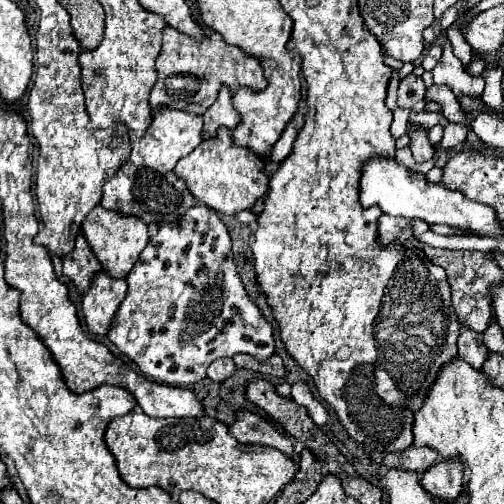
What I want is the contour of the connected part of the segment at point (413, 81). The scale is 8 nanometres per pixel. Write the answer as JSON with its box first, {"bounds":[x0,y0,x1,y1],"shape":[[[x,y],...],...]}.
{"bounds":[396,75,426,109],"shape":[[[408,75],[400,87],[398,87],[398,97],[396,97],[396,105],[398,107],[406,107],[406,109],[412,109],[414,103],[422,101],[424,99],[424,93],[426,93],[426,87],[424,87],[424,81],[416,75]]]}

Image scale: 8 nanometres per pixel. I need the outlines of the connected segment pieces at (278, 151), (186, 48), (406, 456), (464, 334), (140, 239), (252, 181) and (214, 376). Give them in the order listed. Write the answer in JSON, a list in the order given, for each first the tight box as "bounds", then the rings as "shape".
[{"bounds":[268,125,298,163],"shape":[[[288,125],[282,133],[282,137],[276,141],[276,145],[272,147],[272,153],[268,157],[268,161],[272,163],[282,163],[290,153],[292,153],[292,147],[294,147],[294,141],[296,141],[296,135],[298,135],[298,129],[296,125]]]},{"bounds":[150,27,268,115],"shape":[[[166,27],[164,29],[164,45],[162,53],[156,61],[158,81],[150,93],[152,109],[178,109],[192,115],[204,115],[206,109],[216,101],[220,87],[226,85],[232,93],[240,87],[248,87],[252,91],[264,91],[268,87],[264,79],[264,69],[258,59],[244,55],[238,47],[224,43],[222,39],[202,39],[200,43],[180,35],[180,31]]]},{"bounds":[382,447,438,475],"shape":[[[410,447],[400,453],[388,453],[382,459],[382,465],[390,467],[390,469],[412,471],[412,473],[420,475],[420,473],[428,471],[436,463],[436,459],[438,459],[438,455],[430,447]]]},{"bounds":[458,325,488,371],"shape":[[[462,325],[460,337],[458,337],[458,357],[468,365],[472,365],[476,371],[480,371],[488,357],[488,349],[482,343],[482,335],[476,335],[474,331],[468,331]]]},{"bounds":[82,207,148,279],"shape":[[[94,207],[90,215],[86,217],[82,225],[82,233],[92,247],[96,259],[100,261],[102,269],[112,279],[126,279],[126,275],[132,271],[134,263],[138,261],[140,253],[148,245],[148,227],[146,223],[140,223],[140,219],[128,219],[122,215],[112,215],[112,211],[104,211],[104,207]]]},{"bounds":[174,127,268,215],"shape":[[[220,127],[216,139],[204,139],[200,147],[196,147],[196,151],[180,159],[174,171],[180,179],[186,181],[188,191],[198,201],[224,215],[236,215],[238,211],[252,209],[254,203],[268,193],[268,175],[264,173],[264,161],[250,149],[236,145],[232,141],[230,129],[226,127]]]},{"bounds":[208,359,236,383],"shape":[[[218,359],[216,363],[212,363],[212,367],[208,367],[208,377],[214,383],[222,383],[230,375],[234,375],[234,371],[236,371],[236,365],[232,359]]]}]

